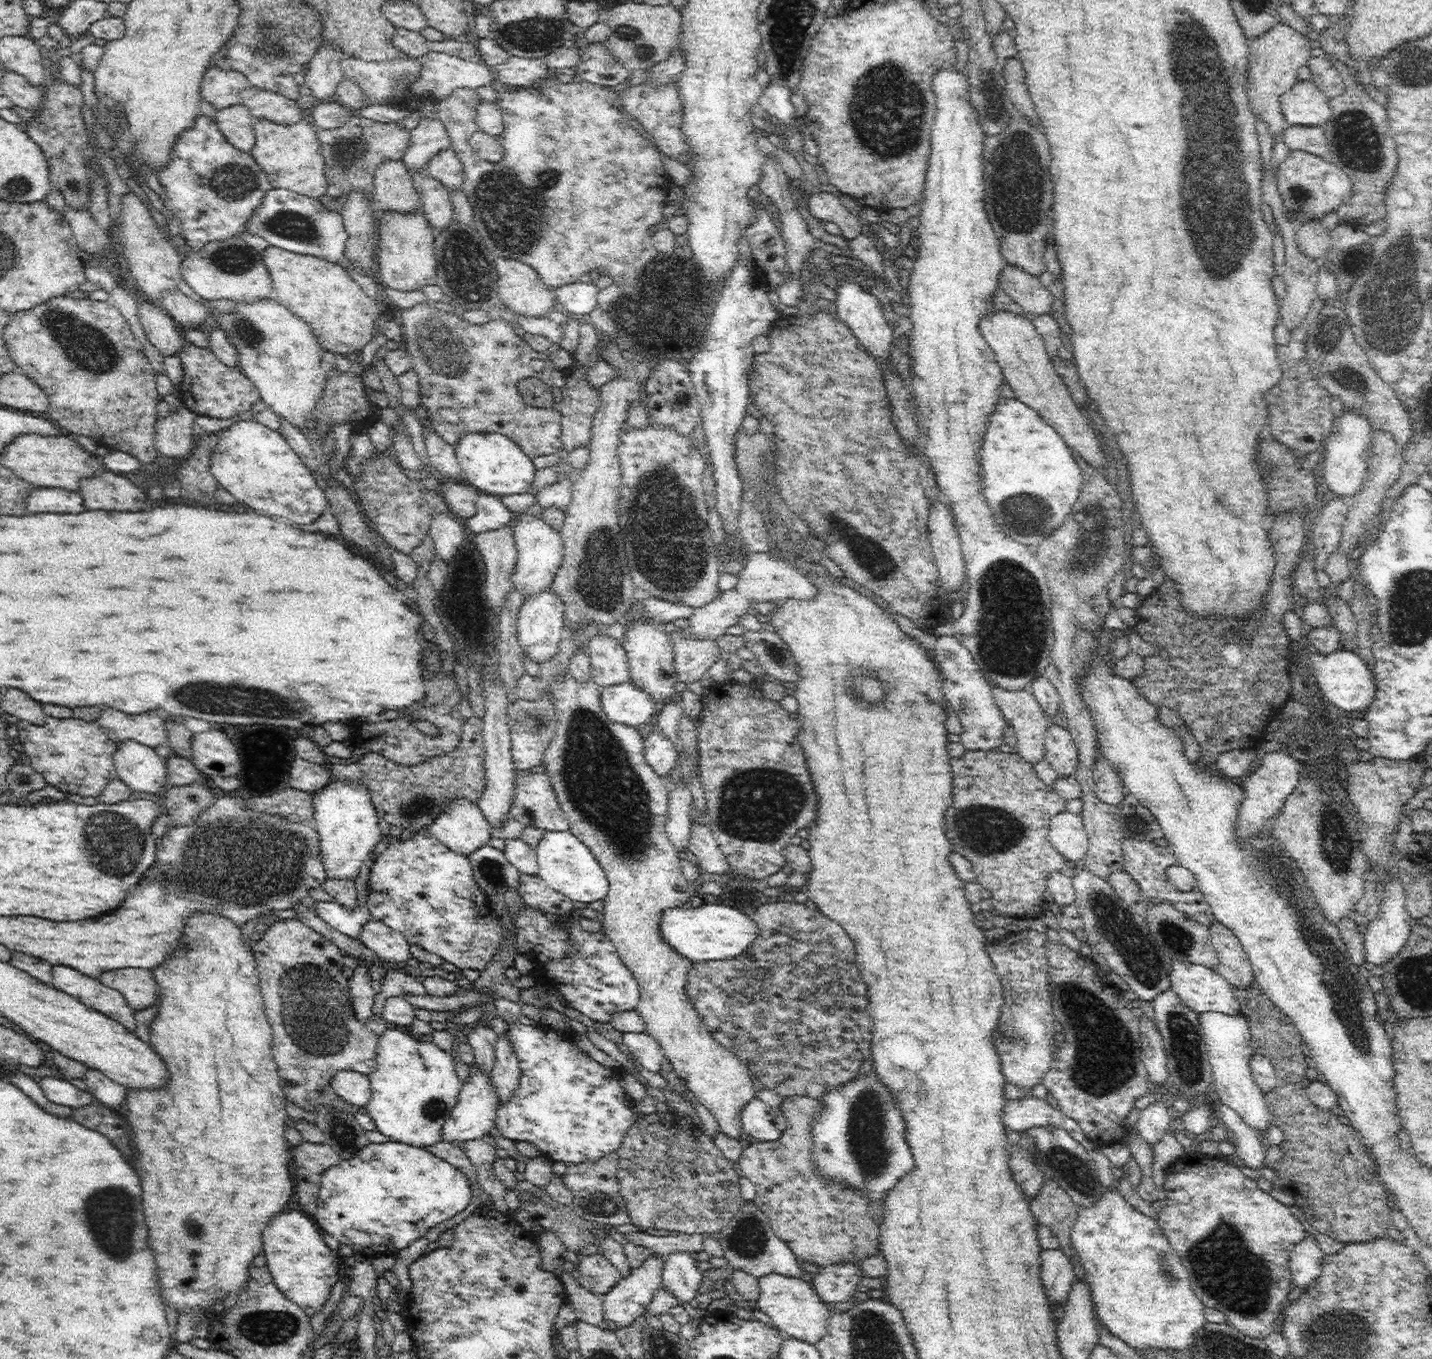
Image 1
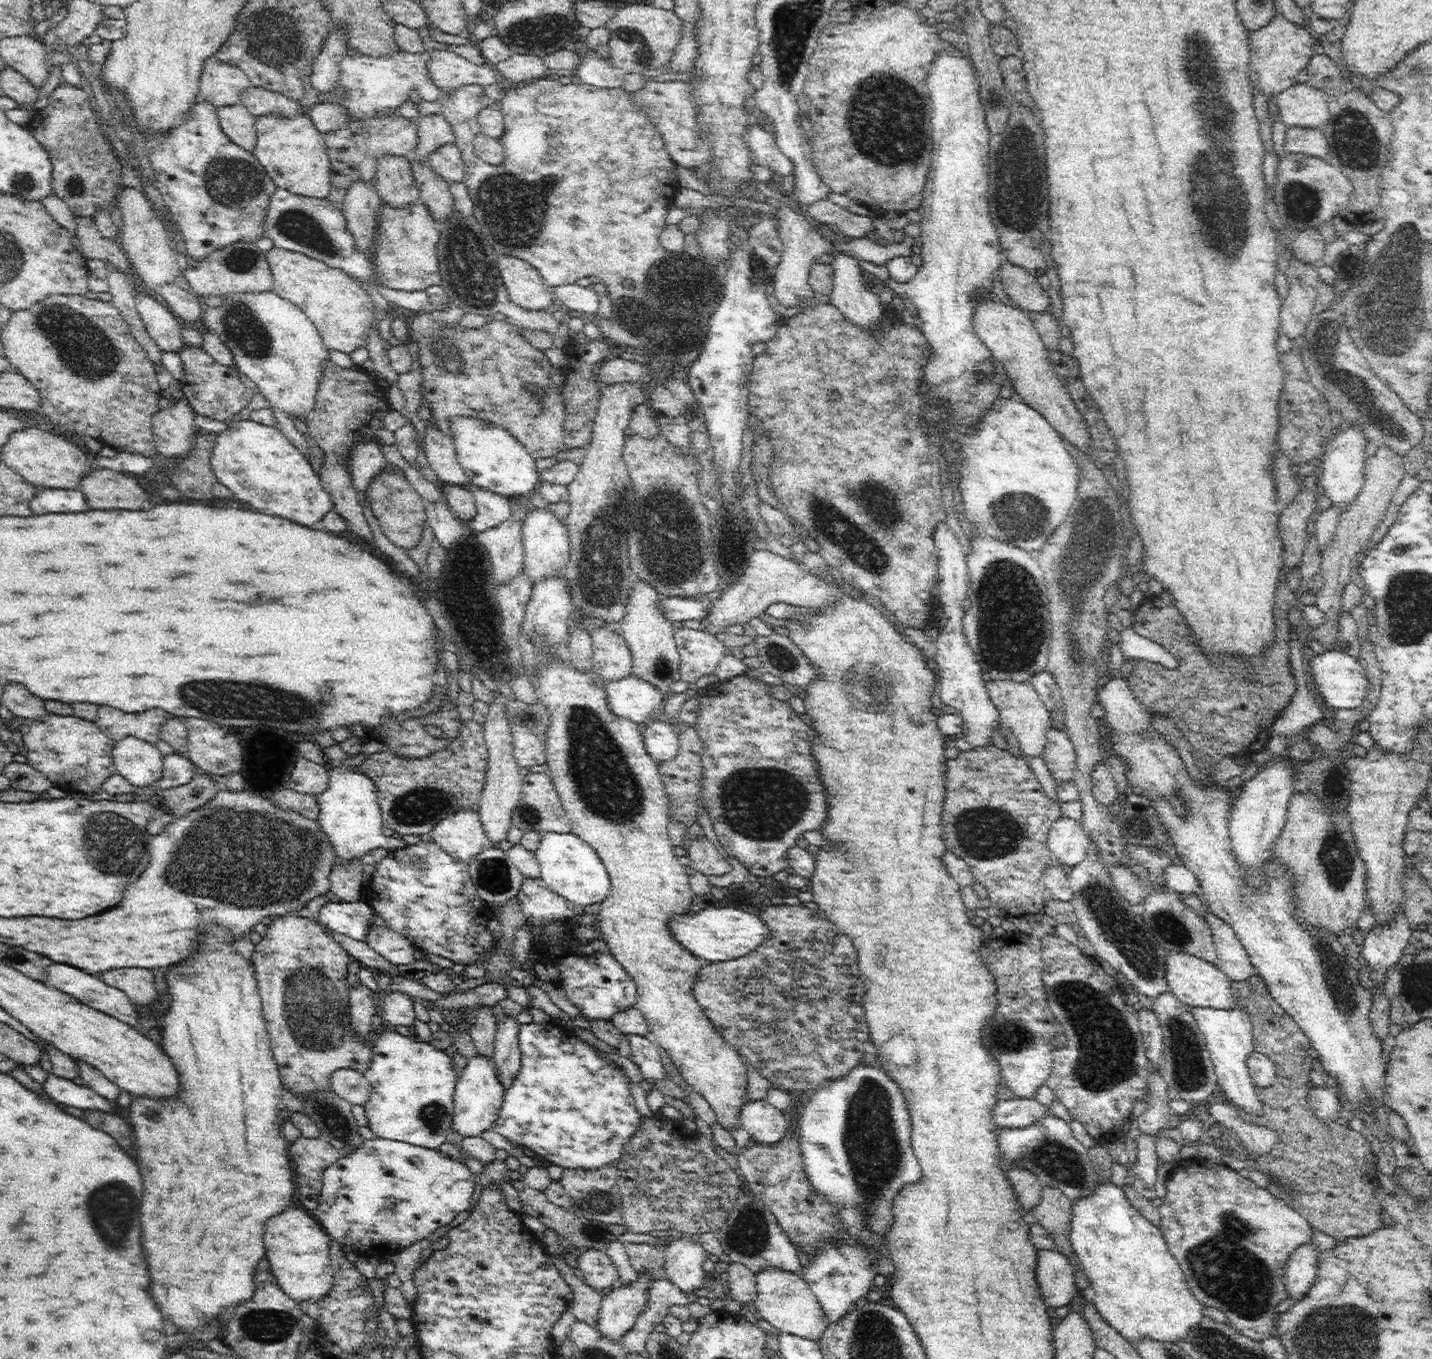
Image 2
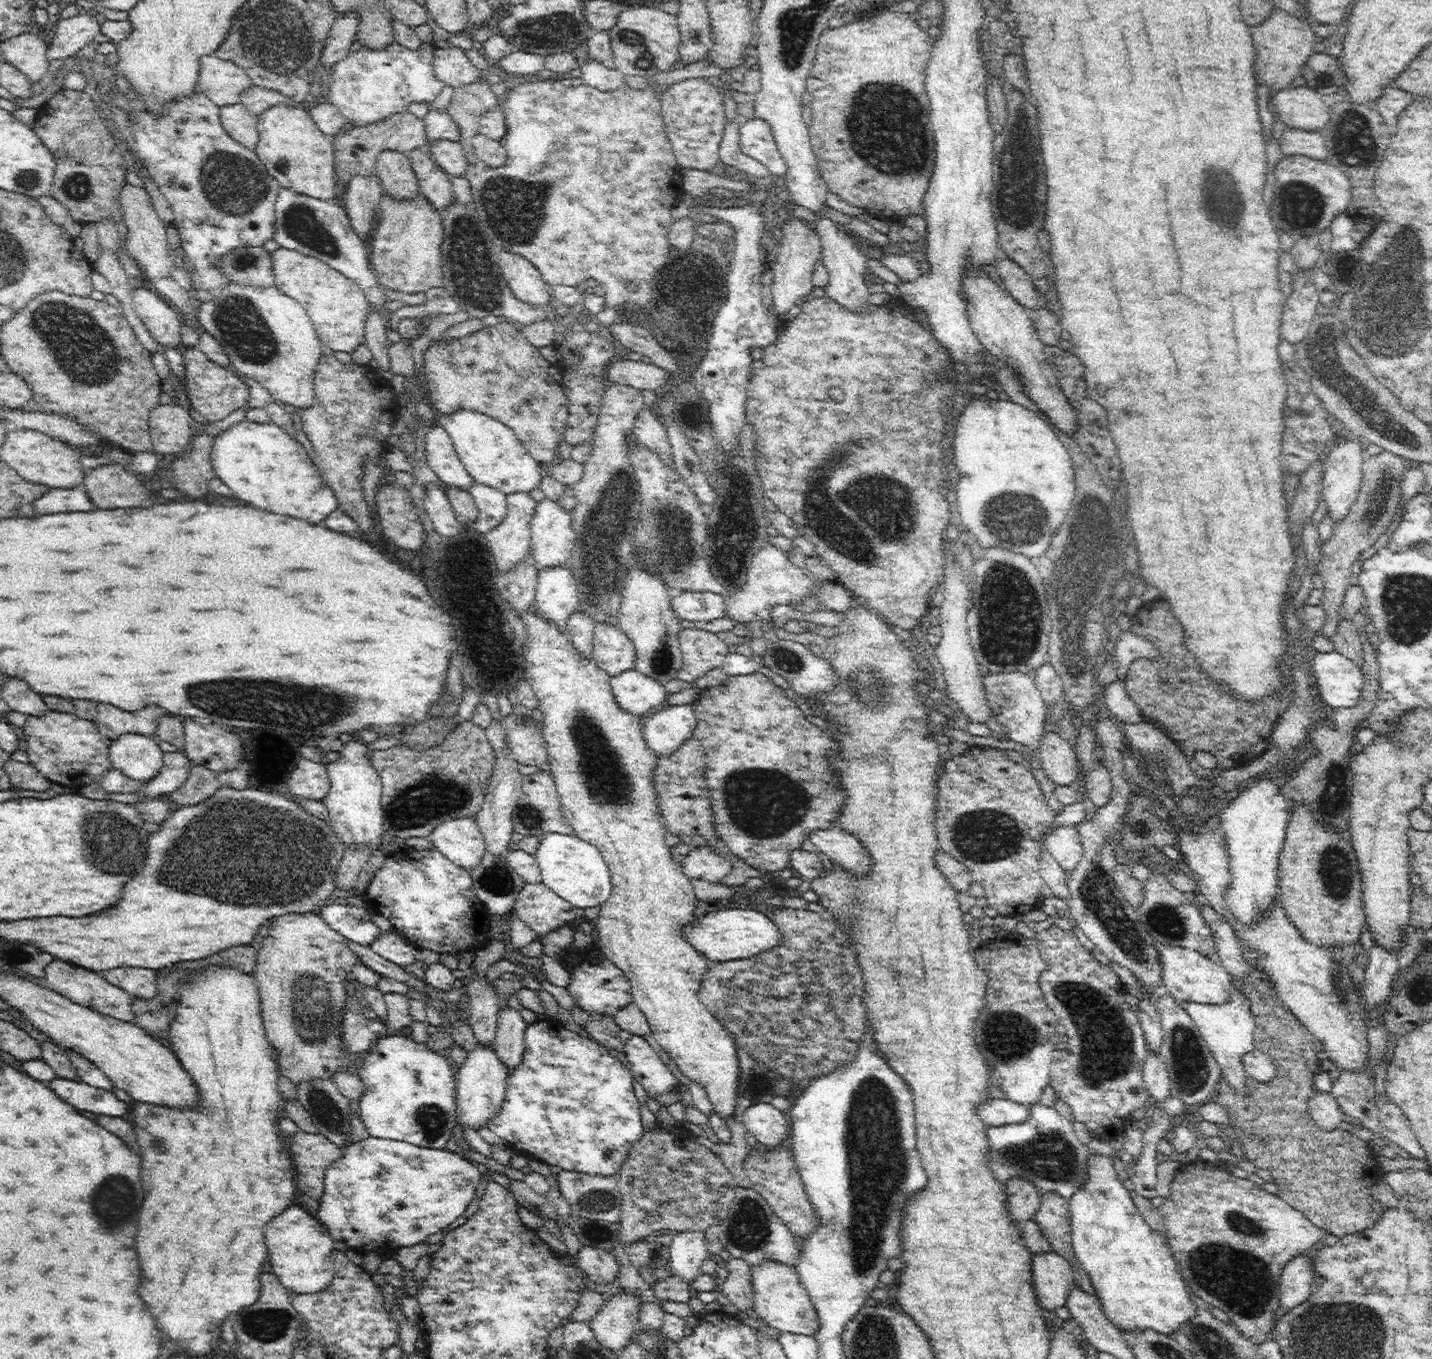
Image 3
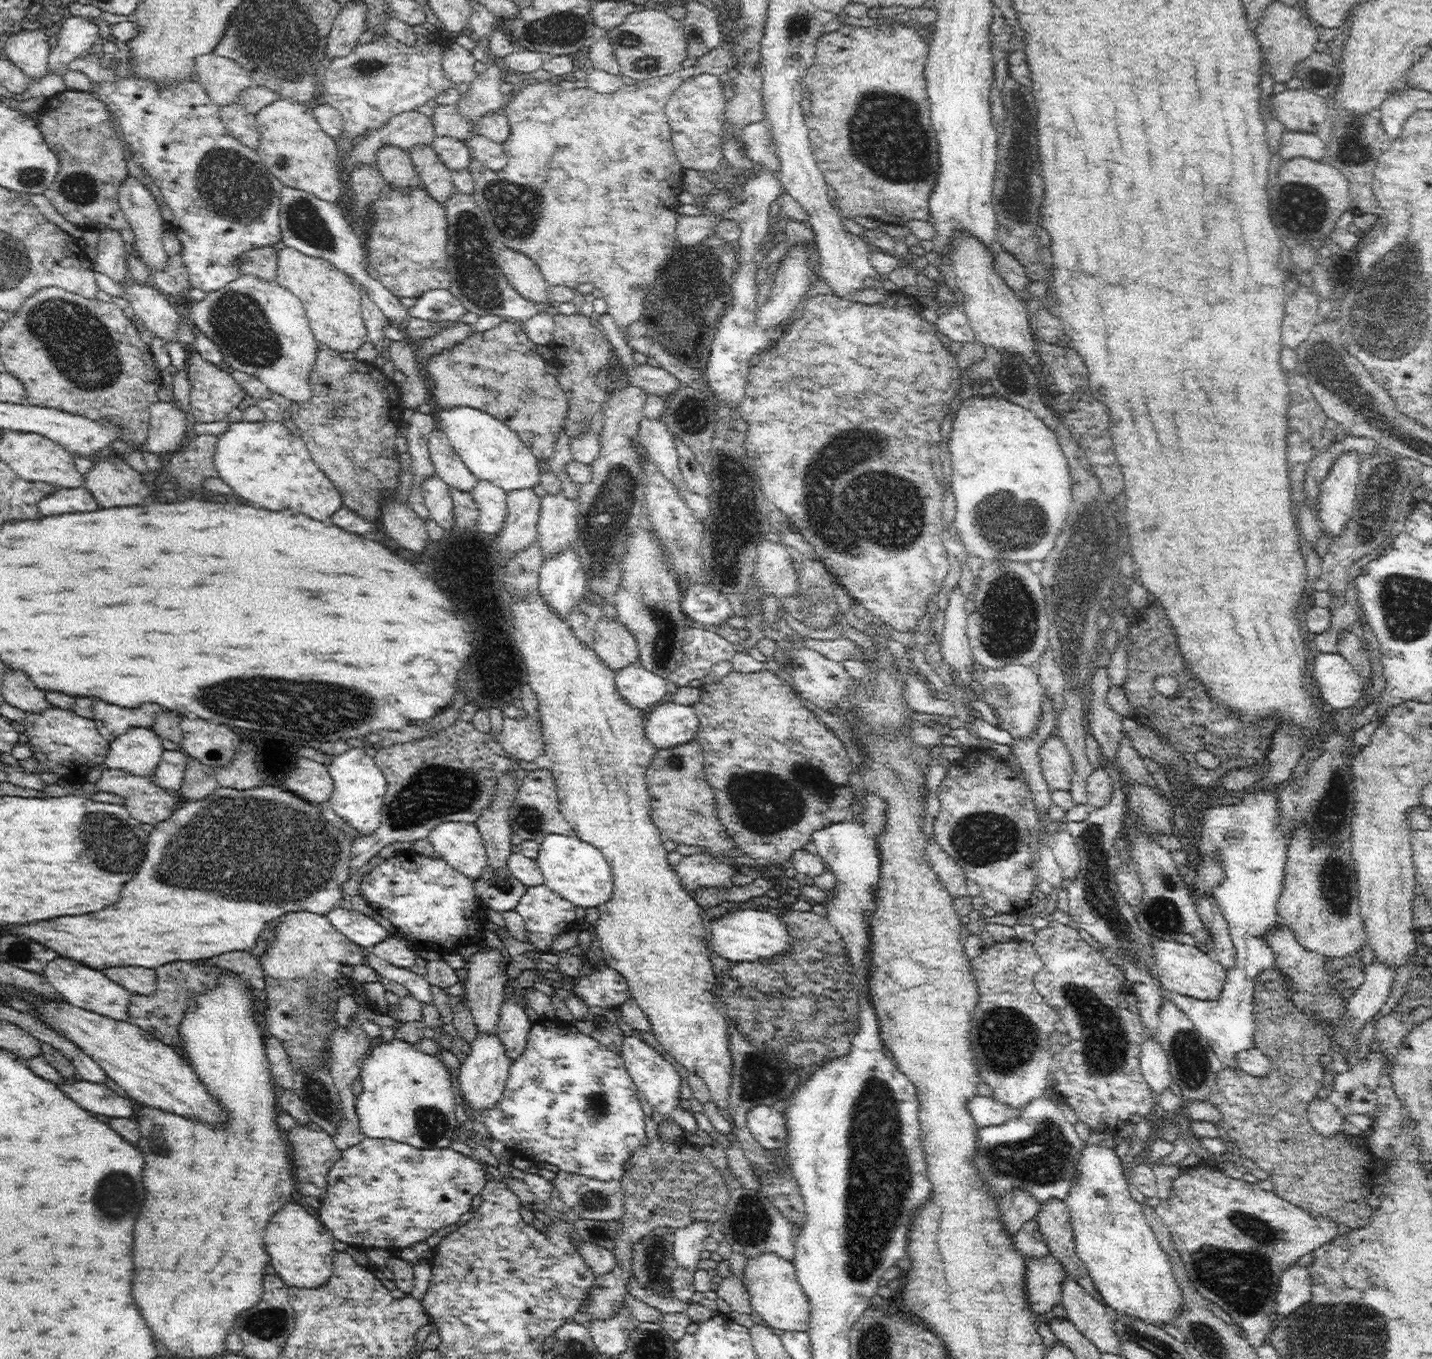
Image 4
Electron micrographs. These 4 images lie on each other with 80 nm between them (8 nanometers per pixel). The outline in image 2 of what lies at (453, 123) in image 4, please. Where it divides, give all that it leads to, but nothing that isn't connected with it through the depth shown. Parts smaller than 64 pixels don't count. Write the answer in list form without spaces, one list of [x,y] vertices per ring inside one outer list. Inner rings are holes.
[[[432,113],[417,123],[416,146],[406,155],[410,164],[428,160],[441,146],[453,142],[454,134],[450,124],[442,115]]]

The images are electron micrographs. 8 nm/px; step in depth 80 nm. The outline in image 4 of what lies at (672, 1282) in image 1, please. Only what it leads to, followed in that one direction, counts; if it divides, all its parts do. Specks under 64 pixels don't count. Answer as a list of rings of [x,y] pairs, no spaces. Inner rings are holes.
[[[700,1223],[672,1230],[674,1231],[674,1241],[671,1242],[672,1257],[680,1269],[693,1274],[700,1268],[700,1264],[704,1260],[702,1252],[706,1250],[704,1240],[709,1235],[707,1225]]]

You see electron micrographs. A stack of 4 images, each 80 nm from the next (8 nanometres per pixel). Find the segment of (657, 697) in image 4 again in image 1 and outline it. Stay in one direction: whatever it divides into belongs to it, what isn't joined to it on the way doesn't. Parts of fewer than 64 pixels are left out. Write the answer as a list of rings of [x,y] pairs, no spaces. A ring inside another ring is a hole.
[[[629,683],[602,688],[599,692],[600,711],[616,724],[635,728],[648,723],[657,712],[650,697]]]

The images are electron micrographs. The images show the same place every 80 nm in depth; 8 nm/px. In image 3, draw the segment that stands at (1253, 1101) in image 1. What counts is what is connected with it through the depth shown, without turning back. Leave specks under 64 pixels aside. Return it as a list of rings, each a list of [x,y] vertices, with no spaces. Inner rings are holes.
[[[1236,981],[1234,986],[1235,994],[1231,998],[1231,1001],[1228,1004],[1225,1004],[1224,1006],[1218,1006],[1218,1005],[1207,1005],[1207,1004],[1200,1004],[1200,1003],[1188,1003],[1185,1004],[1184,1002],[1181,1002],[1185,1005],[1185,1010],[1190,1014],[1190,1017],[1194,1020],[1194,1023],[1198,1026],[1198,1029],[1200,1030],[1200,1033],[1202,1033],[1203,1038],[1205,1039],[1205,1042],[1207,1043],[1207,1048],[1211,1051],[1212,1057],[1214,1057],[1214,1060],[1216,1063],[1218,1063],[1218,1070],[1221,1074],[1222,1080],[1224,1080],[1225,1085],[1232,1091],[1232,1093],[1235,1094],[1235,1096],[1238,1096],[1239,1100],[1246,1100],[1249,1097],[1250,1093],[1250,1086],[1248,1085],[1248,1076],[1245,1069],[1245,1066],[1243,1065],[1243,1060],[1246,1055],[1248,1055],[1250,1052],[1253,1052],[1255,1050],[1255,1043],[1253,1040],[1254,1032],[1255,1032],[1255,1023],[1253,1022],[1252,1012],[1250,1011],[1250,1005],[1248,1004],[1248,1001],[1245,1000],[1245,998],[1240,994],[1240,981]]]

